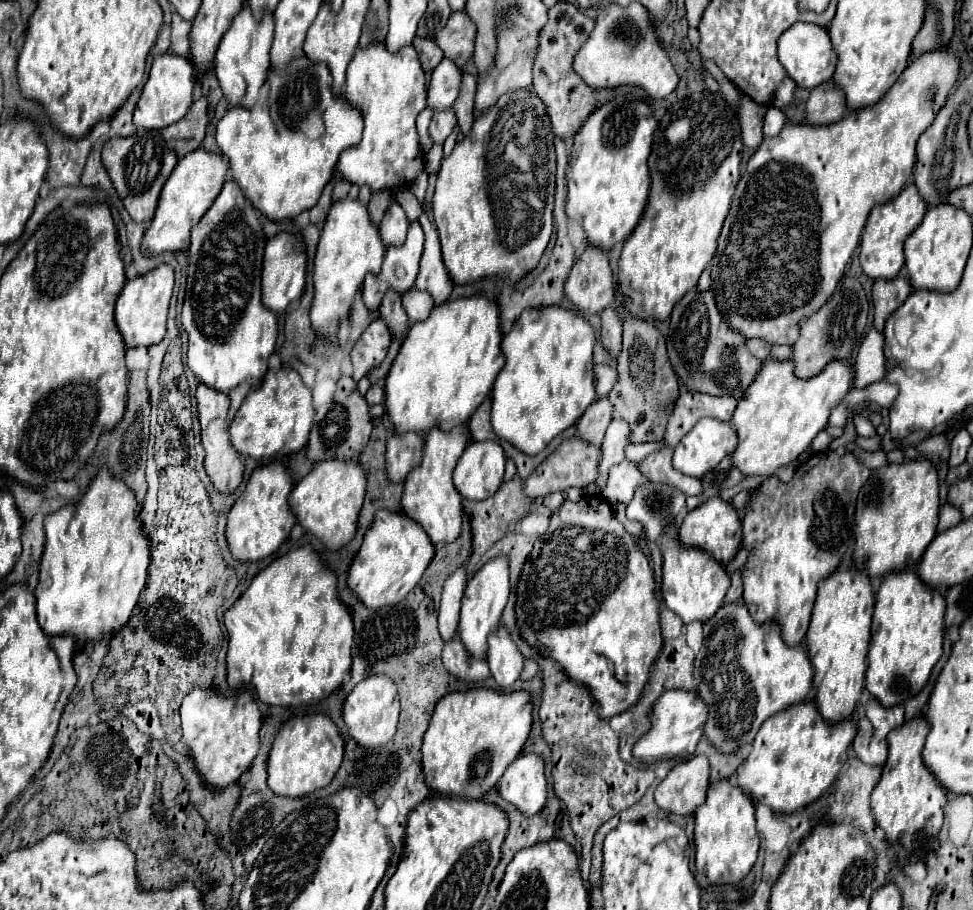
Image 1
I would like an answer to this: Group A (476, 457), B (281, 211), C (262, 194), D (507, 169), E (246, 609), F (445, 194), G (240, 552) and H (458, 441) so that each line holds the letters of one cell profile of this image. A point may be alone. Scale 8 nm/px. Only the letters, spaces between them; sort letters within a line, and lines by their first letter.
A
B C
D F
E
G
H

